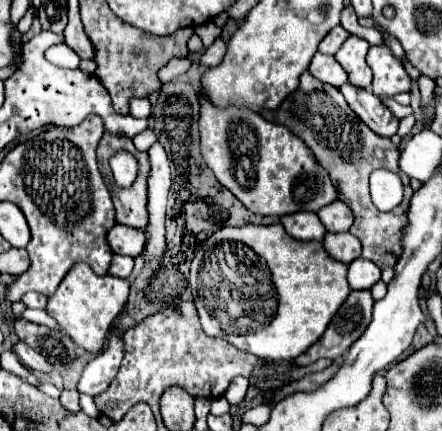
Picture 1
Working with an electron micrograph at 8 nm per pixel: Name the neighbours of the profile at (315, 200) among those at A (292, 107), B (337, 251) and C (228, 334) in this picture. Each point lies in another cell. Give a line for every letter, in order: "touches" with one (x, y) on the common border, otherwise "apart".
A: touches (308, 148)
B: apart
C: touches (297, 212)

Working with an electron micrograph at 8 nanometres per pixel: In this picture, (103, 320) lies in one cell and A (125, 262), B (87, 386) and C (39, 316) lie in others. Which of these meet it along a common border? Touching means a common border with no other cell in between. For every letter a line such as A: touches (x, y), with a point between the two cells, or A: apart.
A: touches (117, 276)
B: touches (109, 328)
C: touches (54, 319)

